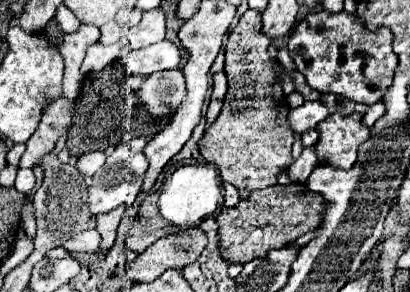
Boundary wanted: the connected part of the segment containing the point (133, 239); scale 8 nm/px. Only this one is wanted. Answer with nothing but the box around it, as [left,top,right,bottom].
[127,194,179,252]

